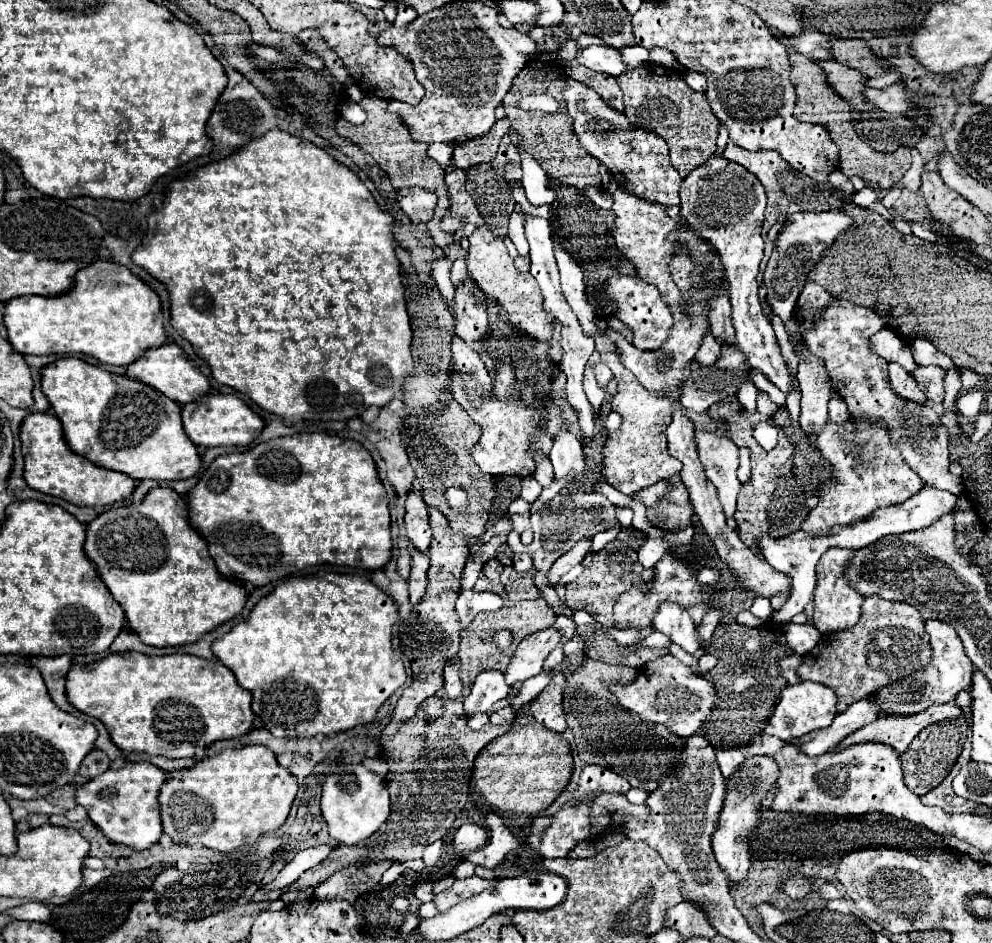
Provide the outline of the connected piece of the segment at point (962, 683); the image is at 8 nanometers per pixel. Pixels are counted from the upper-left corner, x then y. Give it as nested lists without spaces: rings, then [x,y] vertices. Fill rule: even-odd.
[[[927,620],[925,628],[931,636],[931,652],[933,652],[929,668],[925,668],[921,676],[909,676],[909,680],[903,680],[901,684],[891,684],[889,688],[881,688],[871,696],[879,698],[883,704],[889,704],[889,712],[893,714],[913,714],[925,710],[929,704],[951,702],[959,690],[967,690],[971,686],[973,664],[967,658],[955,628],[939,620]]]

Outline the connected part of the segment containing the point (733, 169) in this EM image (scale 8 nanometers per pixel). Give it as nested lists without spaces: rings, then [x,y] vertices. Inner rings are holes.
[[[713,154],[705,164],[695,168],[683,178],[681,184],[681,216],[691,232],[705,238],[717,250],[721,264],[725,266],[725,280],[729,284],[731,320],[735,328],[735,342],[747,354],[751,366],[763,372],[781,392],[789,392],[793,382],[789,378],[787,364],[779,352],[779,344],[773,334],[771,322],[763,316],[757,298],[757,272],[763,258],[763,222],[767,194],[763,184],[741,164],[735,164],[719,154]]]

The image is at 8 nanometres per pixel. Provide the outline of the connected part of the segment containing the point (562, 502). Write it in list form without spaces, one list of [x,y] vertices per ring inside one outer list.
[[[581,492],[571,498],[555,496],[545,508],[531,514],[531,524],[533,524],[533,532],[535,532],[535,540],[533,540],[531,548],[533,550],[537,550],[537,546],[543,548],[543,544],[547,540],[567,542],[567,540],[579,540],[581,536],[593,536],[605,528],[611,528],[613,522],[615,522],[615,506],[601,494]]]

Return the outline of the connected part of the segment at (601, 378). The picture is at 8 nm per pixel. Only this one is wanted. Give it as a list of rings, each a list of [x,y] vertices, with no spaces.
[[[593,352],[593,356],[591,356],[591,362],[595,364],[595,378],[597,378],[597,384],[599,384],[599,388],[607,388],[607,384],[609,384],[609,380],[613,378],[613,374],[611,374],[611,370],[607,368],[607,366],[603,366],[601,362],[599,362],[599,356],[597,356],[597,352]]]

